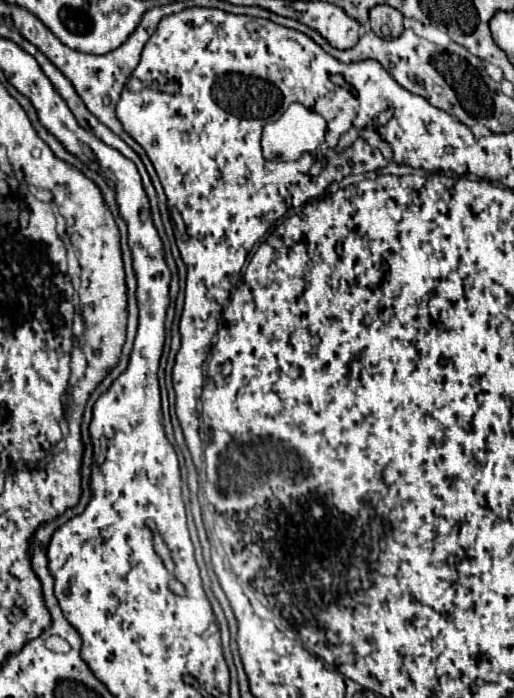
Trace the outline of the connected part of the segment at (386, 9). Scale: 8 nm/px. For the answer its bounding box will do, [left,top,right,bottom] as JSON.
[370,5,404,37]

